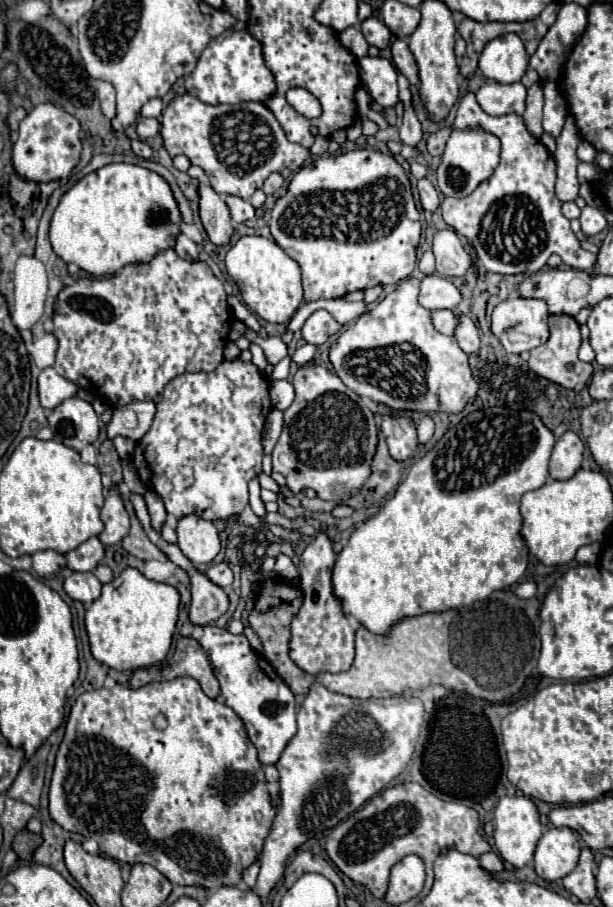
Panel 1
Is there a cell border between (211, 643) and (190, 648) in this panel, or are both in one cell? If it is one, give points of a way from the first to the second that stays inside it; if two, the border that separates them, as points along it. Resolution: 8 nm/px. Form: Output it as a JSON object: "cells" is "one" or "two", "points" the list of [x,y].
{"cells":"two","points":[[199,641],[211,663],[213,674],[219,681],[221,697]]}

